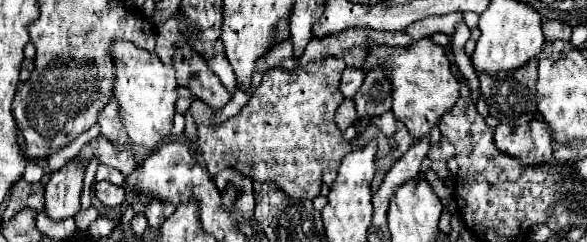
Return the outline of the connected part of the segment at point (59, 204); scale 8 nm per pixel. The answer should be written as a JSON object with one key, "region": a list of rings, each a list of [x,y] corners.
{"region":[[[67,161],[59,171],[51,173],[45,185],[45,215],[49,219],[63,221],[79,213],[83,171],[85,167],[75,167],[73,161]]]}

